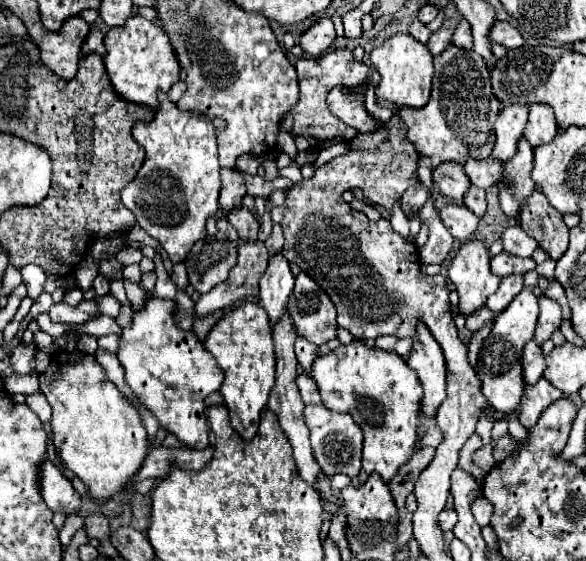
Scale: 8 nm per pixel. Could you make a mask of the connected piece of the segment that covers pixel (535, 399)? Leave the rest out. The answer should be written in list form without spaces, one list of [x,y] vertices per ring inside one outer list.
[[[541,378],[535,386],[527,386],[523,394],[523,402],[519,406],[519,420],[525,428],[531,428],[539,414],[557,398],[561,398],[563,392],[559,392],[551,382]]]

